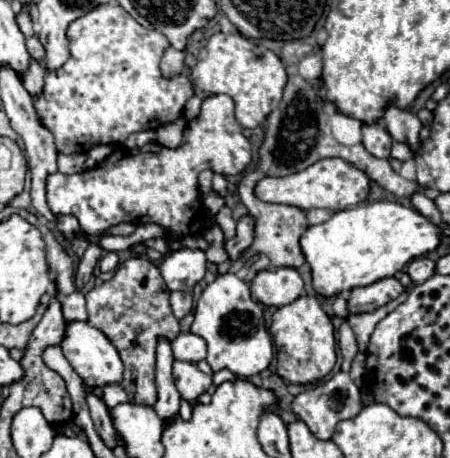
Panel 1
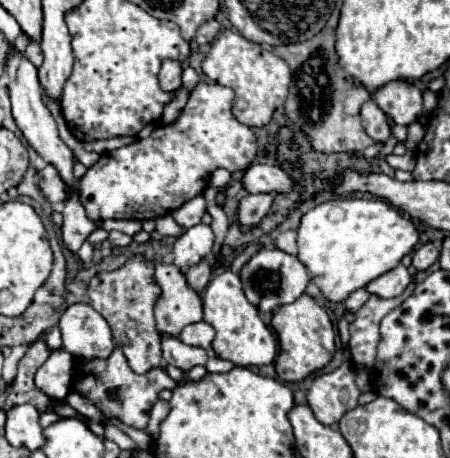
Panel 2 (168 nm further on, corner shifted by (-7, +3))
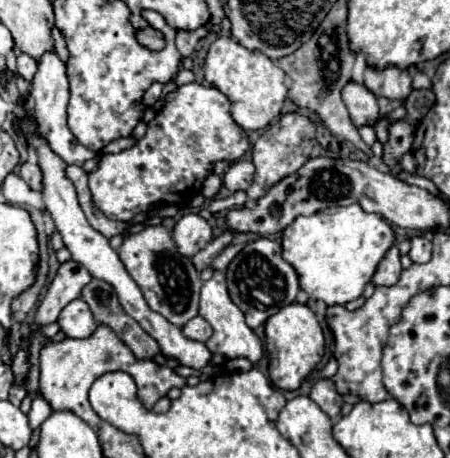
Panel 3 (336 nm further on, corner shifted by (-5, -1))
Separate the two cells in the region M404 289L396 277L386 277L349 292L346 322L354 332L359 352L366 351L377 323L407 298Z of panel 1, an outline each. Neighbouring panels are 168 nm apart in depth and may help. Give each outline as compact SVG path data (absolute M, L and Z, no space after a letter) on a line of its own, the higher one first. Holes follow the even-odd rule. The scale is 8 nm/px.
M386 277L366 287L355 287L348 296L349 314L375 311L377 307L398 298L404 289L396 277Z
M407 292L401 293L398 298L386 303L386 305L382 305L382 307L377 307L375 311L349 314L346 322L349 323L349 327L354 332L359 352L366 351L370 336L374 332L377 323L384 319L393 309L396 309L407 298L407 294Z

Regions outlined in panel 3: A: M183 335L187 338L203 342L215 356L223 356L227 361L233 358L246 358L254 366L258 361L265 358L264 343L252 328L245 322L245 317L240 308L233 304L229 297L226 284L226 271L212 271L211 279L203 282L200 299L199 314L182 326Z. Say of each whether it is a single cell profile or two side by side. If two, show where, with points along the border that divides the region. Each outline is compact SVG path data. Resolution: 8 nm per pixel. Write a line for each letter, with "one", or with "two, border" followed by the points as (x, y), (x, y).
A: two, border (198, 315), (212, 329), (212, 334), (204, 343)

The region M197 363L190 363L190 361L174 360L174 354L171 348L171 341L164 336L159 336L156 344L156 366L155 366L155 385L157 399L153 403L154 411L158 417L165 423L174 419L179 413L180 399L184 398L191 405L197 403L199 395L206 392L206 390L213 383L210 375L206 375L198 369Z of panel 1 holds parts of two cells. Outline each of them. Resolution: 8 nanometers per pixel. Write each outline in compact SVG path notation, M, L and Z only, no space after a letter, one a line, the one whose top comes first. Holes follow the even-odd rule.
M159 336L156 344L155 385L157 399L153 403L154 411L165 423L174 419L179 413L180 392L178 391L172 375L174 354L171 341Z
M175 360L172 365L172 375L181 398L191 405L197 403L199 395L213 383L210 375L198 369L197 363Z

